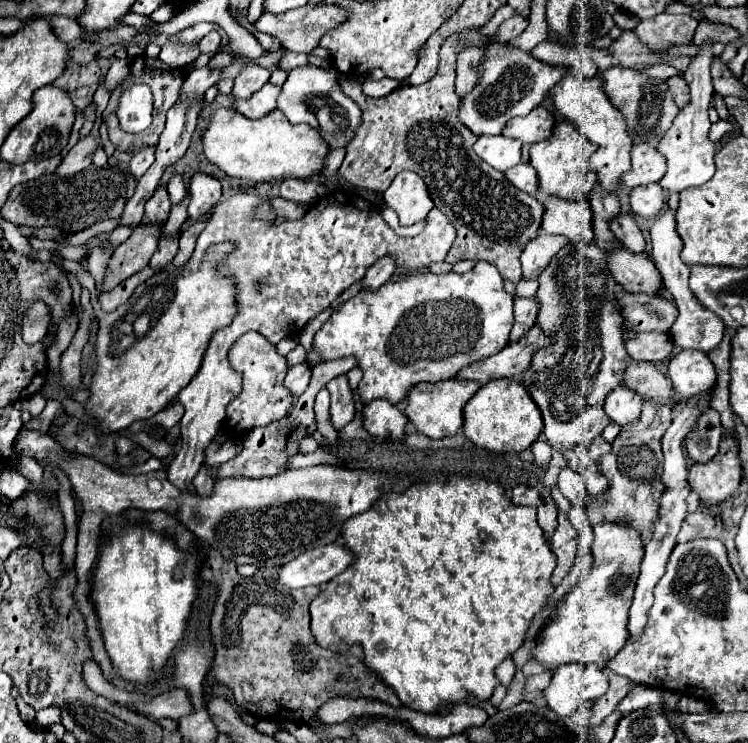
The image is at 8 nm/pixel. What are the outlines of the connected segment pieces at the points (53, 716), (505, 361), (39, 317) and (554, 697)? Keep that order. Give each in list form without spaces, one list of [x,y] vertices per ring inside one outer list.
[[[47,707],[47,709],[43,709],[43,711],[37,711],[37,723],[41,725],[41,727],[49,727],[49,725],[53,725],[53,723],[57,723],[57,721],[61,721],[59,719],[59,707]]]
[[[535,325],[531,327],[531,331],[525,333],[523,339],[507,345],[497,355],[491,355],[461,369],[455,379],[473,379],[481,385],[495,379],[517,379],[529,367],[531,355],[537,351],[537,347],[545,347],[545,337]]]
[[[35,301],[23,315],[23,341],[37,343],[47,335],[49,329],[49,309],[43,301]]]
[[[567,663],[557,667],[551,685],[543,691],[547,705],[561,717],[573,715],[583,703],[599,699],[607,691],[607,677],[601,667]]]

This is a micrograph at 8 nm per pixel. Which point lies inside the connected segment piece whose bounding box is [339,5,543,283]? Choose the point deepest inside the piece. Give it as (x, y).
(416, 128)

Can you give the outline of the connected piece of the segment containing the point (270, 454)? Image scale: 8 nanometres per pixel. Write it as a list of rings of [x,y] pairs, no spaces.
[[[337,359],[337,361],[327,361],[327,363],[319,363],[313,365],[313,375],[309,381],[309,387],[305,389],[305,393],[297,399],[295,407],[281,421],[269,425],[269,427],[259,427],[247,433],[247,437],[243,439],[243,449],[237,457],[233,457],[231,461],[223,463],[217,467],[217,477],[215,479],[227,479],[227,477],[257,477],[263,479],[265,475],[277,475],[281,471],[289,469],[289,459],[293,455],[299,453],[299,441],[305,437],[311,437],[317,431],[317,419],[315,419],[314,403],[315,395],[327,385],[327,381],[331,381],[333,377],[347,373],[349,369],[355,367],[355,359]]]

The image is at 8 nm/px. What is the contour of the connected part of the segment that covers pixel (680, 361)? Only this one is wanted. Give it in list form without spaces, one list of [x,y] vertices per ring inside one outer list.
[[[683,349],[669,361],[669,379],[675,391],[687,399],[715,387],[715,367],[703,351]]]

